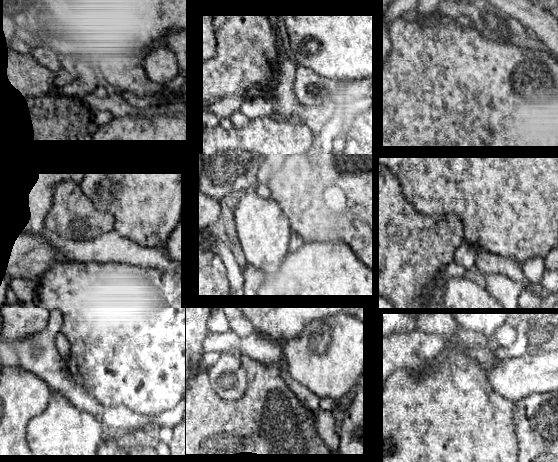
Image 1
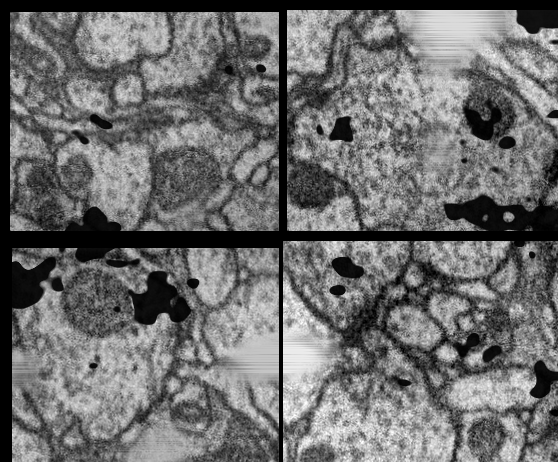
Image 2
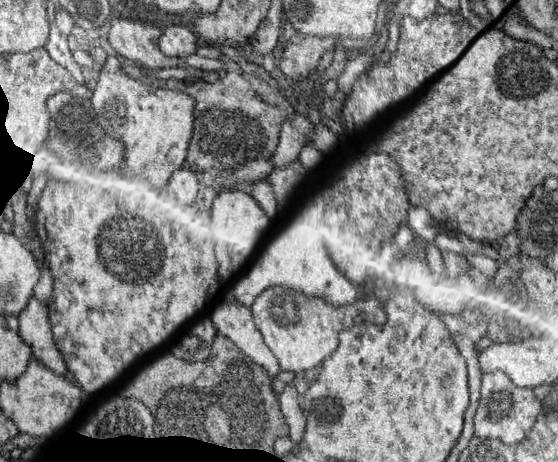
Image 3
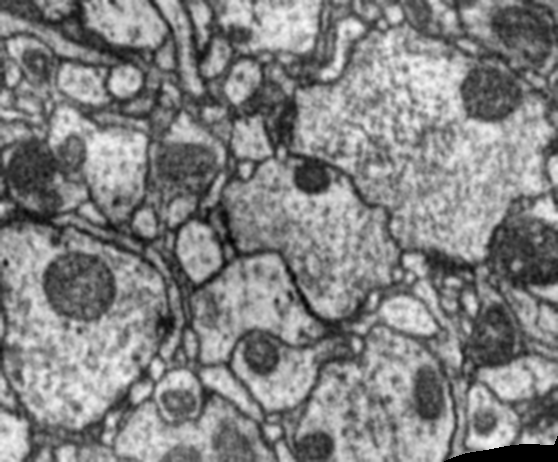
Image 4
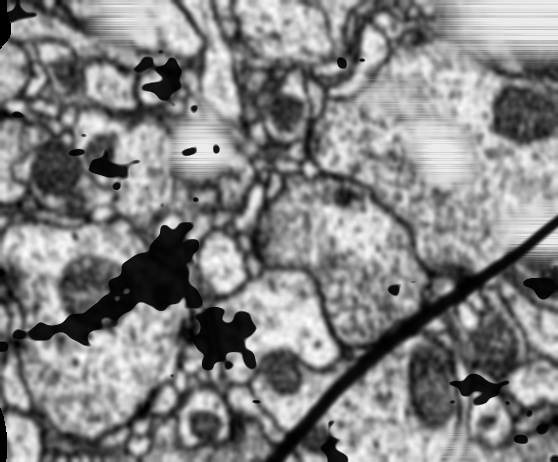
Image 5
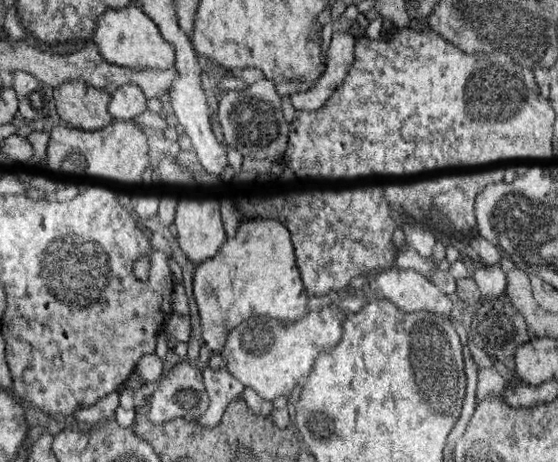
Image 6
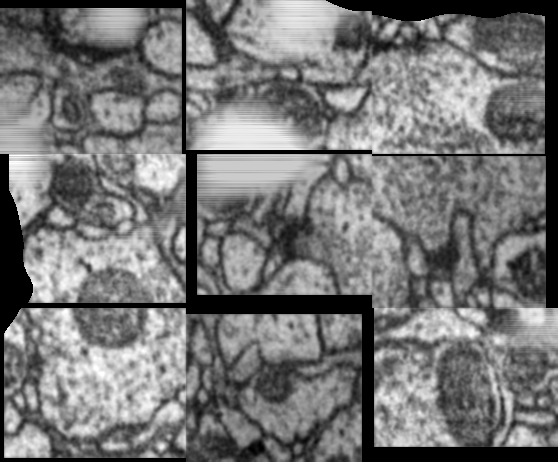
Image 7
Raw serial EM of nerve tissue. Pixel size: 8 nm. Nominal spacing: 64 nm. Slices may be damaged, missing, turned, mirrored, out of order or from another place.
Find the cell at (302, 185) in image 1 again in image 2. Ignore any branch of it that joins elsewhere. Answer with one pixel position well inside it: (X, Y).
(299, 218)

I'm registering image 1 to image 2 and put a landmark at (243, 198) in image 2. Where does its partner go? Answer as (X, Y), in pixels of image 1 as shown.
(293, 168)

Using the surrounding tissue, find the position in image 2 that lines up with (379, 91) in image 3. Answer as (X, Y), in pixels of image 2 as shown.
(328, 112)

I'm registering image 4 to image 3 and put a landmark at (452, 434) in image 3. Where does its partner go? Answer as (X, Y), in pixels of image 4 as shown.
(439, 459)

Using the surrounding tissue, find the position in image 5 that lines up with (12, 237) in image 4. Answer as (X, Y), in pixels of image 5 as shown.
(33, 239)

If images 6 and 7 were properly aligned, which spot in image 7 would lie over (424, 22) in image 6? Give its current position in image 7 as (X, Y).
(450, 39)

